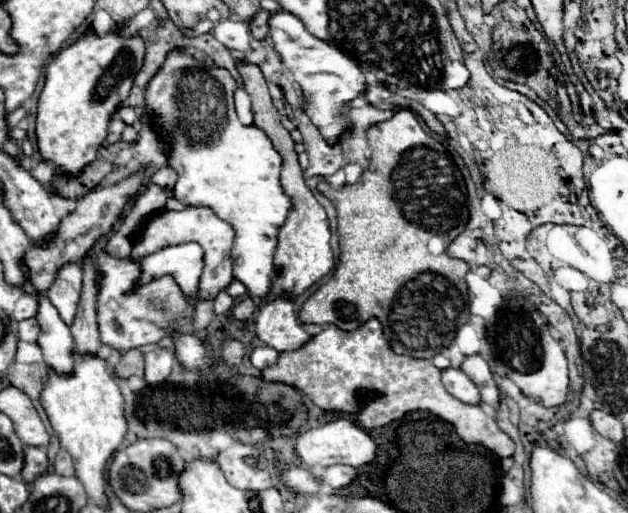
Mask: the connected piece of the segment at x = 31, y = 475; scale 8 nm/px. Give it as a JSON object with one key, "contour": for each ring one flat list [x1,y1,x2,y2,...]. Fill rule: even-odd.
{"contour":[[27,446,25,448,25,466,23,466,21,478,31,484,37,476,45,474,47,472,47,466,49,466,49,460,45,464,45,458,47,458,47,450,45,448]]}

